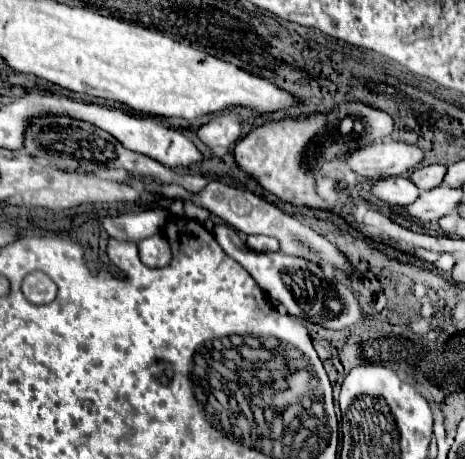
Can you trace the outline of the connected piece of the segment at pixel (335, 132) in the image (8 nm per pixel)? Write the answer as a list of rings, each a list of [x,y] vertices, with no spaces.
[[[354,100],[332,108],[328,114],[264,122],[262,126],[252,128],[236,144],[234,156],[244,172],[254,176],[262,188],[280,200],[296,206],[324,208],[324,200],[316,194],[316,174],[320,172],[320,162],[326,164],[330,160],[344,158],[352,150],[370,146],[374,140],[382,140],[392,132],[394,120],[390,114]]]

